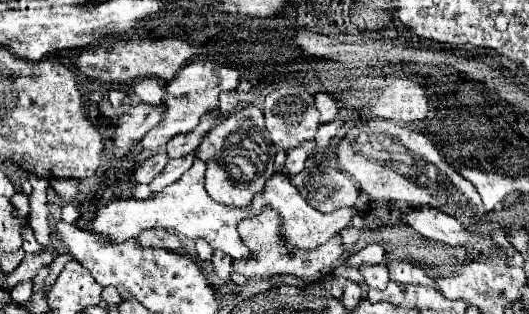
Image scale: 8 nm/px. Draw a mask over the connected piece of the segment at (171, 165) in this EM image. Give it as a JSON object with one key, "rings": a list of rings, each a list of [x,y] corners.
{"rings":[[[191,152],[191,156],[169,160],[167,166],[165,166],[165,170],[149,184],[151,186],[151,192],[161,192],[165,186],[169,186],[171,182],[175,182],[183,172],[187,172],[191,168],[193,160],[195,160],[195,152]]]}

